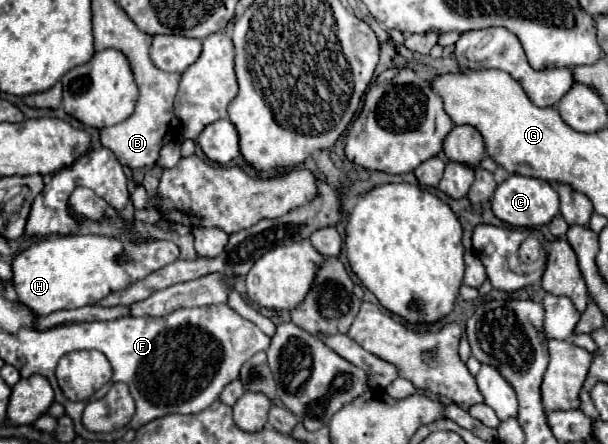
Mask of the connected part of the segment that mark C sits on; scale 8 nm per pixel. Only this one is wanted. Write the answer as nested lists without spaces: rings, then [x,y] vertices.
[[[512,174],[506,182],[502,182],[492,196],[492,212],[506,224],[516,228],[536,228],[548,224],[554,216],[558,216],[558,194],[546,180],[528,178],[520,174]]]

